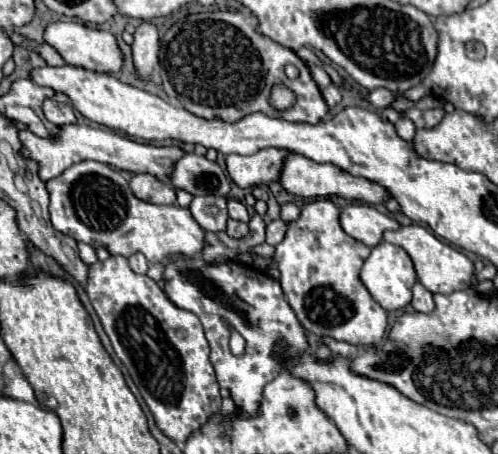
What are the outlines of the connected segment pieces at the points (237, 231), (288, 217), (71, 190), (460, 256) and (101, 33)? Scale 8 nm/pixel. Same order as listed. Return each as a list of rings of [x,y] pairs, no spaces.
[[[229,218],[227,220],[227,234],[231,236],[231,238],[243,238],[243,236],[247,236],[247,224],[245,222],[239,222],[239,220],[233,220],[233,218]]]
[[[289,202],[289,204],[285,204],[280,209],[280,218],[286,222],[297,220],[297,218],[299,218],[299,214],[301,214],[299,206],[295,206],[295,204],[291,202]]]
[[[91,160],[73,164],[61,176],[57,176],[55,180],[49,180],[47,190],[51,196],[49,214],[51,214],[53,228],[79,240],[79,242],[103,246],[109,254],[121,254],[125,258],[129,258],[135,252],[141,252],[151,264],[153,262],[167,262],[167,258],[171,258],[171,256],[189,256],[189,258],[203,256],[203,248],[207,244],[207,234],[197,224],[197,220],[193,218],[189,208],[181,208],[177,204],[157,206],[157,204],[143,202],[143,200],[135,198],[127,180],[111,166],[91,162]]]
[[[411,224],[411,226],[403,226],[395,232],[385,232],[383,234],[385,242],[397,244],[401,248],[407,250],[407,254],[411,256],[413,264],[415,264],[415,272],[419,282],[433,294],[451,294],[455,290],[467,290],[471,286],[471,280],[475,276],[475,266],[473,262],[459,250],[451,248],[449,244],[441,242],[435,234],[431,234],[429,230],[425,230],[423,226]]]
[[[55,22],[47,26],[45,42],[51,44],[71,66],[81,66],[81,68],[87,68],[93,72],[105,72],[105,74],[115,74],[123,66],[123,52],[117,44],[117,38],[105,30],[93,30],[77,22]]]

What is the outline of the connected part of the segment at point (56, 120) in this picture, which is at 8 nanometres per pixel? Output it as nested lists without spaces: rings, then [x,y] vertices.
[[[45,100],[43,102],[43,112],[45,118],[55,124],[55,126],[63,126],[63,124],[75,124],[75,112],[73,106],[67,102],[53,102],[53,100]]]

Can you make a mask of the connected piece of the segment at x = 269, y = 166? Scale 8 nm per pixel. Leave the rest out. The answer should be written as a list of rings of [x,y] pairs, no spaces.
[[[263,148],[251,156],[229,154],[227,172],[231,180],[241,188],[279,182],[281,172],[283,172],[283,162],[291,154],[293,152],[285,148]]]

